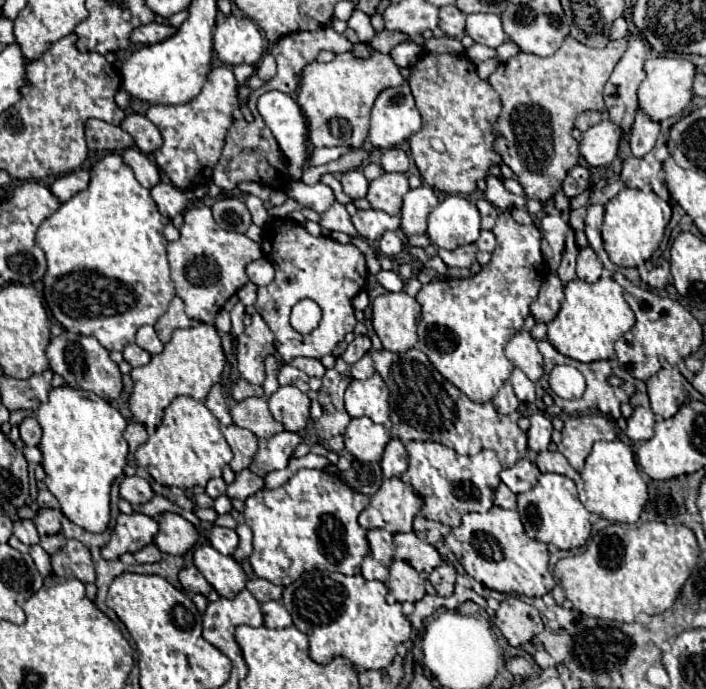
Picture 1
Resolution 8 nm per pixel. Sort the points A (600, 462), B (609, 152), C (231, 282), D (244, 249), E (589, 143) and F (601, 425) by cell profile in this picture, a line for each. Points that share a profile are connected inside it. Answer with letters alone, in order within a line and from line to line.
A
B E
C D
F

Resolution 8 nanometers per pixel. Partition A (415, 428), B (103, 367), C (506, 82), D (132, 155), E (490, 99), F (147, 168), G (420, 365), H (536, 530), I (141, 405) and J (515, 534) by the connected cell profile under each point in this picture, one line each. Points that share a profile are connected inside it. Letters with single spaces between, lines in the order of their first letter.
A G
B
C
D F
E
H
I
J

